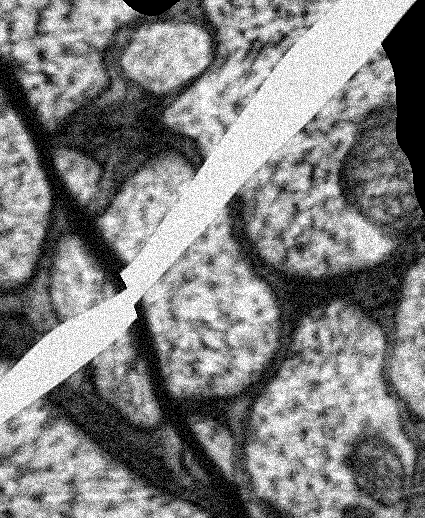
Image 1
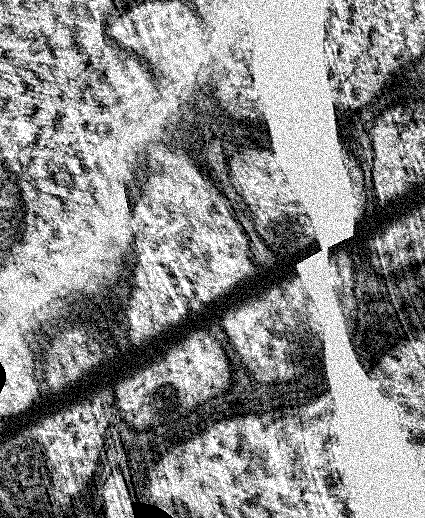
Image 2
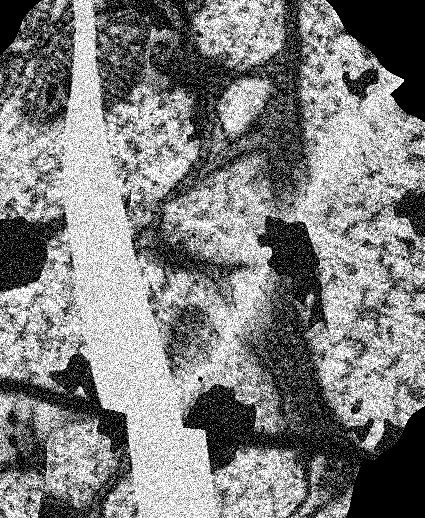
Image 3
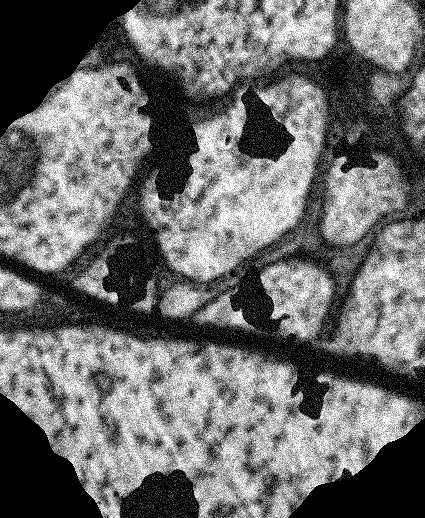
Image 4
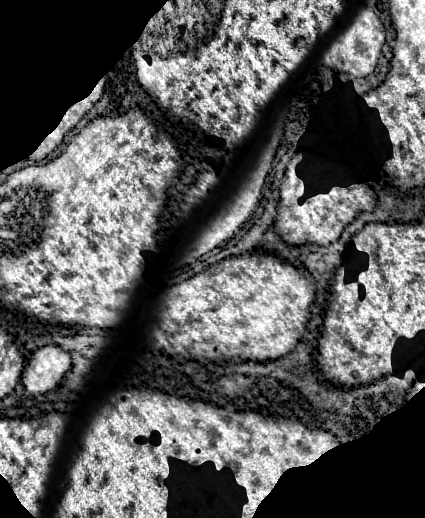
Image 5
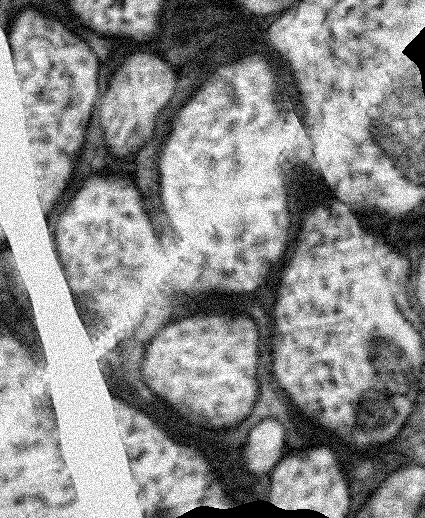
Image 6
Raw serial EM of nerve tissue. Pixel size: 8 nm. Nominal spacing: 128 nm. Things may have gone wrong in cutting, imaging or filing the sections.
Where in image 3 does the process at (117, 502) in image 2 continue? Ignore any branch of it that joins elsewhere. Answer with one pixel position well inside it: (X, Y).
(246, 98)

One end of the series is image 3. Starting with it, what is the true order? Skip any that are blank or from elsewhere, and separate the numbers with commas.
3, 4, 5, 1, 6, 2

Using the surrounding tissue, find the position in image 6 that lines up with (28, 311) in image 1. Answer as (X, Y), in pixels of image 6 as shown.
(0, 260)

